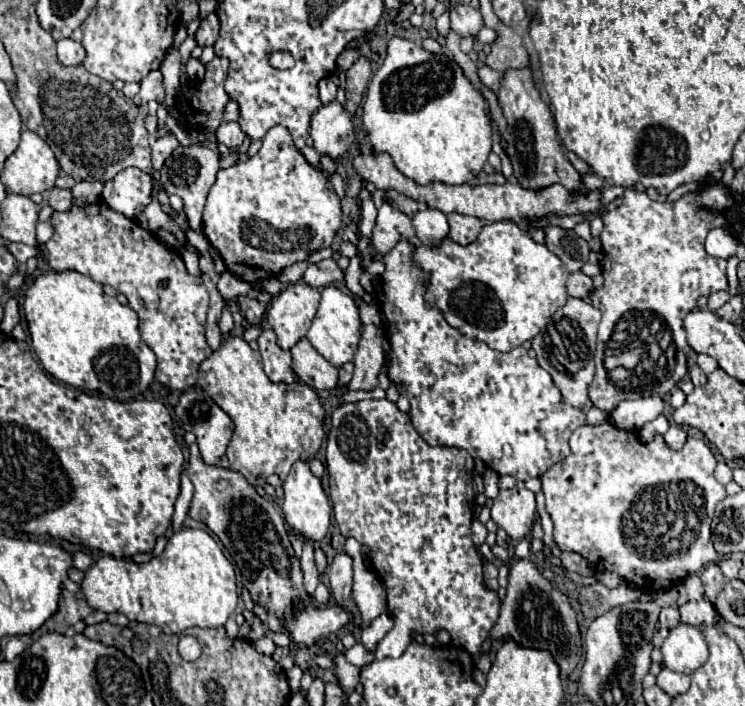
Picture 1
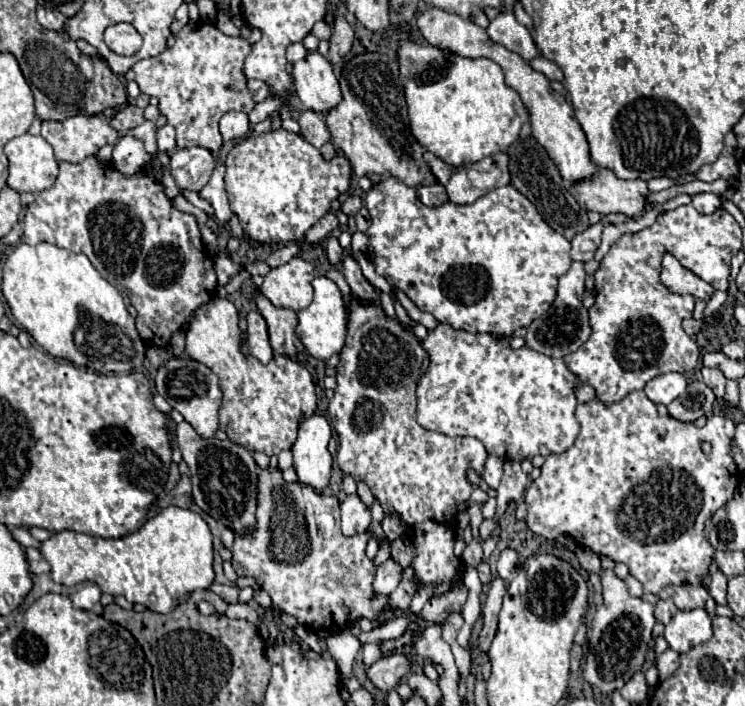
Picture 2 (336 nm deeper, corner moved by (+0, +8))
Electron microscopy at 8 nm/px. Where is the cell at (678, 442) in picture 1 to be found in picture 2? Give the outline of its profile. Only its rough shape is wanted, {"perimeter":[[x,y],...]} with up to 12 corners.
{"perimeter":[[681,394],[667,406],[681,422],[695,422],[705,416],[697,398]]}

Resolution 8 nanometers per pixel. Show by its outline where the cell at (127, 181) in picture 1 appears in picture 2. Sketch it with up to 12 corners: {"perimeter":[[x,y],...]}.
{"perimeter":[[123,136],[111,164],[125,176],[145,170],[151,156],[143,142]]}

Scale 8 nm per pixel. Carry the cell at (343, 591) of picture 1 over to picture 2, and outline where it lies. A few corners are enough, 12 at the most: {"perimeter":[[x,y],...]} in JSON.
{"perimeter":[[359,496],[341,502],[341,530],[355,536],[371,526]]}

